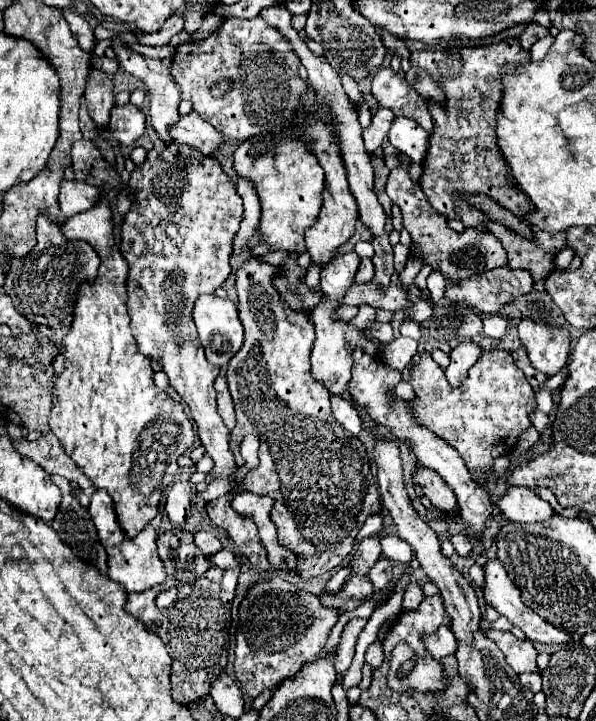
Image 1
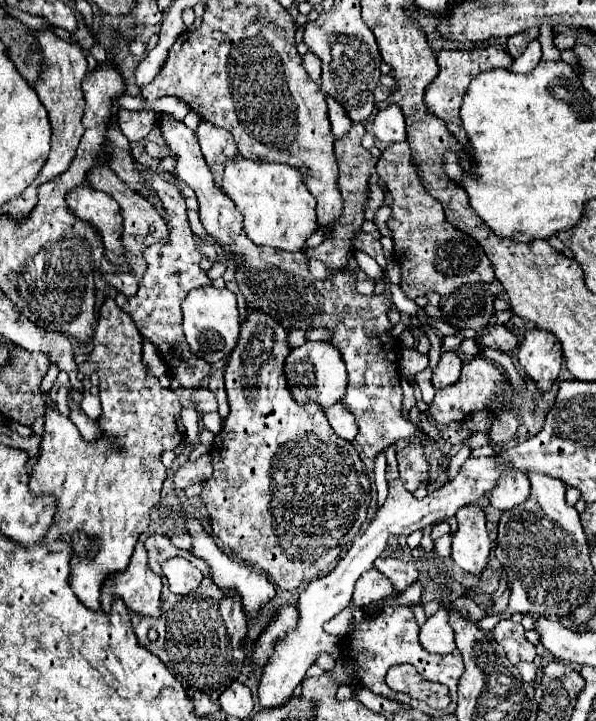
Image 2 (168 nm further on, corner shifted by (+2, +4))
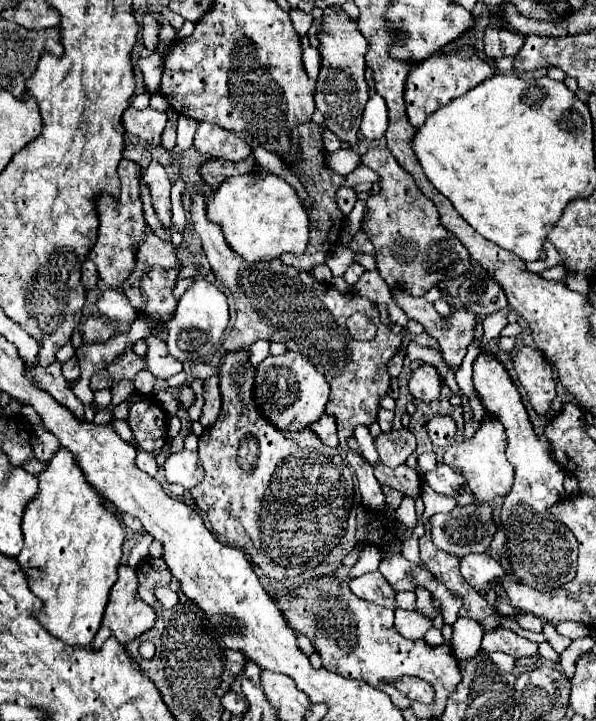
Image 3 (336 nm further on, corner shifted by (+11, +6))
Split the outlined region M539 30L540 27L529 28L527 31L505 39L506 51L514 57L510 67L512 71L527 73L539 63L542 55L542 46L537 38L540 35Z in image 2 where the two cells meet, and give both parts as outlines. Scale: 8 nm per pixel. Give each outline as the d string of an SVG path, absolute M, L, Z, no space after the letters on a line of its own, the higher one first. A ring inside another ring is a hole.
M533 27L527 31L522 31L520 34L508 37L504 41L506 51L509 51L510 55L514 58L520 57L523 51L525 51L525 48L528 47L529 41L540 35L539 30L540 27Z
M538 38L531 39L528 43L528 47L525 48L525 51L523 51L521 56L514 58L510 69L517 73L527 73L528 71L531 71L541 59L541 48L542 46Z

